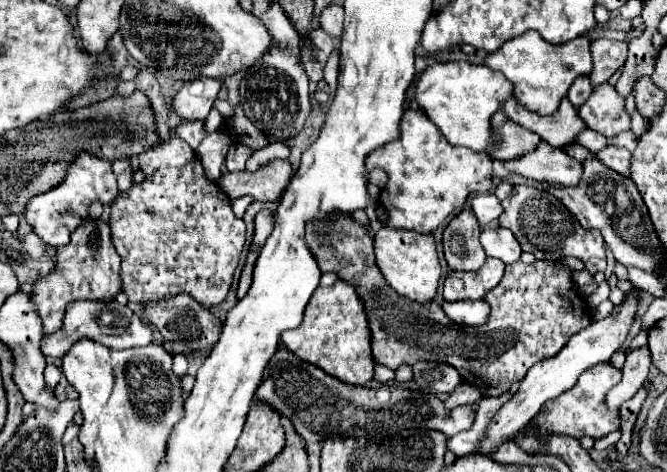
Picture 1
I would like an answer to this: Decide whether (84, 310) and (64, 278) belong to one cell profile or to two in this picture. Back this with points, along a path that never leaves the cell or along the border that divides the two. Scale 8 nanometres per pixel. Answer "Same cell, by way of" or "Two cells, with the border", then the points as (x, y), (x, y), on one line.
Two cells, with the border (45, 336), (61, 329), (62, 319), (70, 301), (78, 299), (107, 301), (114, 298)

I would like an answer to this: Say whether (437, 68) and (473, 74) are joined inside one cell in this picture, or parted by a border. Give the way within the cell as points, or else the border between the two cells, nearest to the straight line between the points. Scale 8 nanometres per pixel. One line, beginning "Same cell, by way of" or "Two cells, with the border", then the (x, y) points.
Same cell, by way of (449, 82)

